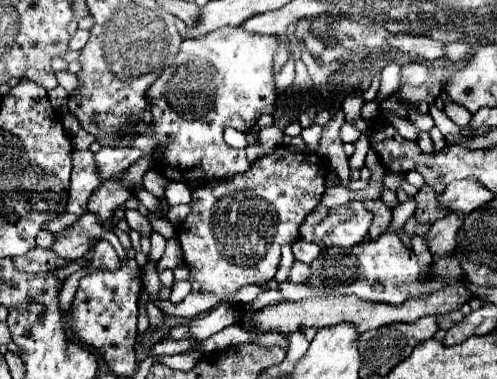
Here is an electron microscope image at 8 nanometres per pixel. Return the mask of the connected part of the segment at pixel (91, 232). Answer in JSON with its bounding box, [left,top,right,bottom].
[50,212,128,262]

